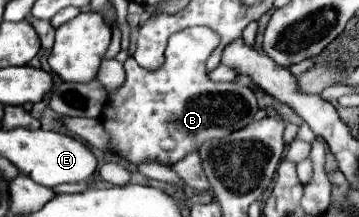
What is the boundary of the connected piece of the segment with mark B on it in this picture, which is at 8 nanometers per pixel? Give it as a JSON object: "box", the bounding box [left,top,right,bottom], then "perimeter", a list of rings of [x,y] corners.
{"box":[101,26,259,166],"perimeter":[[[193,26],[183,32],[177,32],[169,38],[165,50],[165,62],[157,70],[141,68],[131,56],[125,62],[125,84],[115,92],[109,92],[107,102],[101,110],[101,124],[107,132],[107,152],[119,156],[121,160],[141,166],[145,162],[159,162],[165,166],[173,166],[183,160],[189,152],[197,152],[207,140],[229,136],[231,132],[245,128],[253,122],[253,114],[259,110],[255,94],[251,88],[237,82],[213,82],[207,74],[205,62],[211,52],[219,46],[219,34],[211,32],[211,28]]]}

